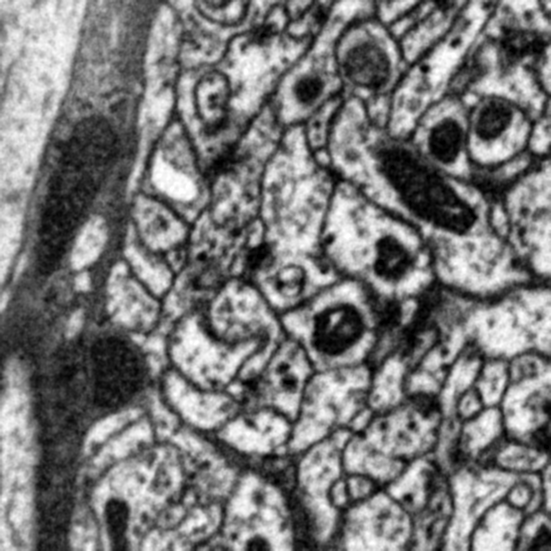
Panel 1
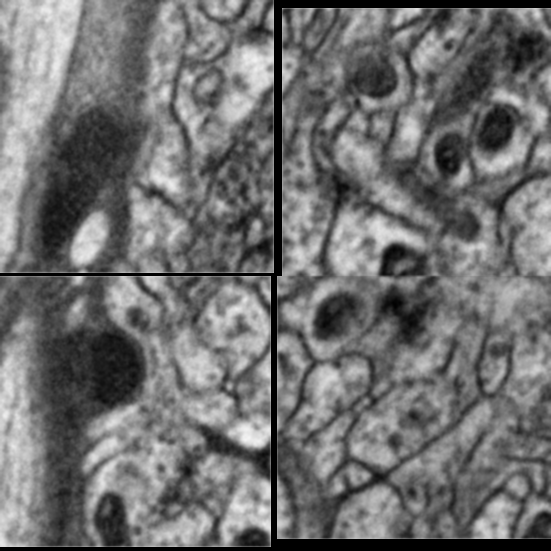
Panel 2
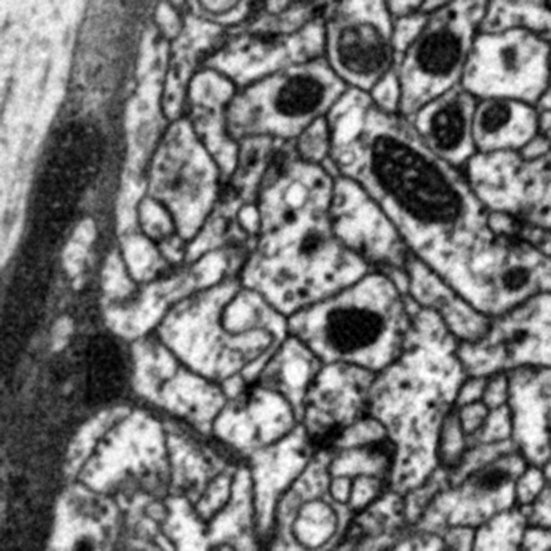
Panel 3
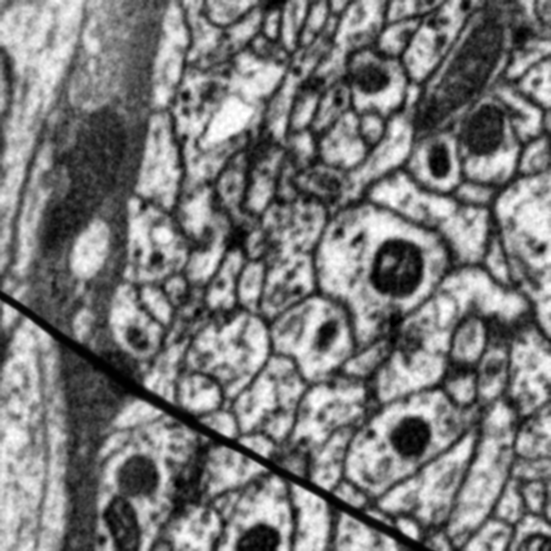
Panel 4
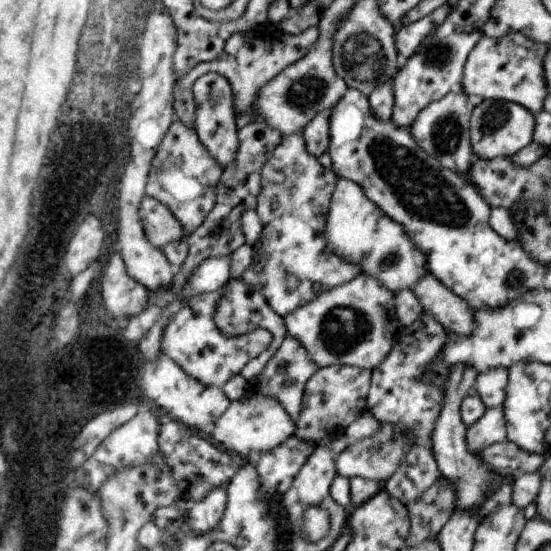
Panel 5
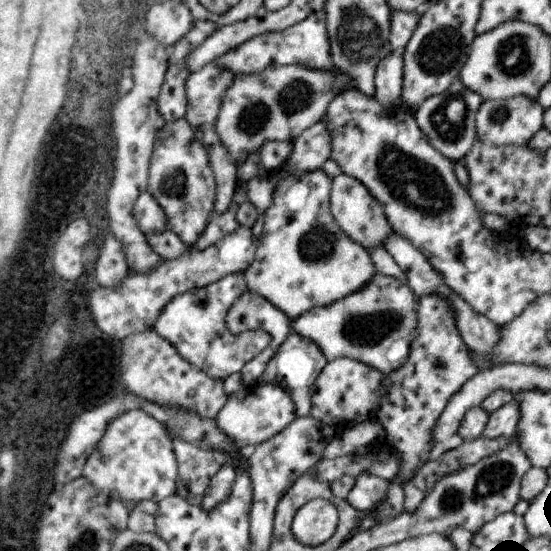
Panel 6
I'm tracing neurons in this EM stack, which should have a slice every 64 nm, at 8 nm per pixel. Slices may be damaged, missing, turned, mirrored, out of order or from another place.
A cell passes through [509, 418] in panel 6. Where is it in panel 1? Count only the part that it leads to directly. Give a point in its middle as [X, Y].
[489, 427]

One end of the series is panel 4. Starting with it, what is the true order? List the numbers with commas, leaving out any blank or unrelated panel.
4, 2, 1, 5, 3, 6

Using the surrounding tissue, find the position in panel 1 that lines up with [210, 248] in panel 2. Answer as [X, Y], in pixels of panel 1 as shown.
[212, 251]

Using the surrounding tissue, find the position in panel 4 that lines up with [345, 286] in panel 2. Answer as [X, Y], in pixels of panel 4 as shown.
[341, 304]

